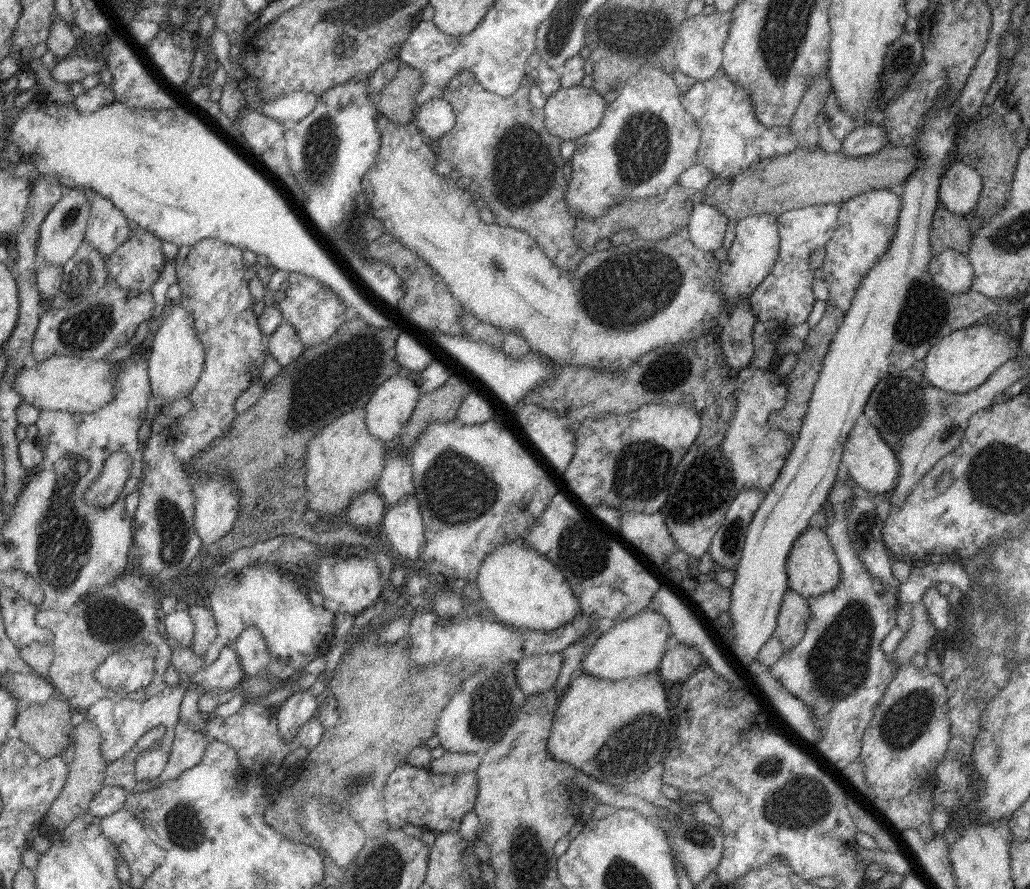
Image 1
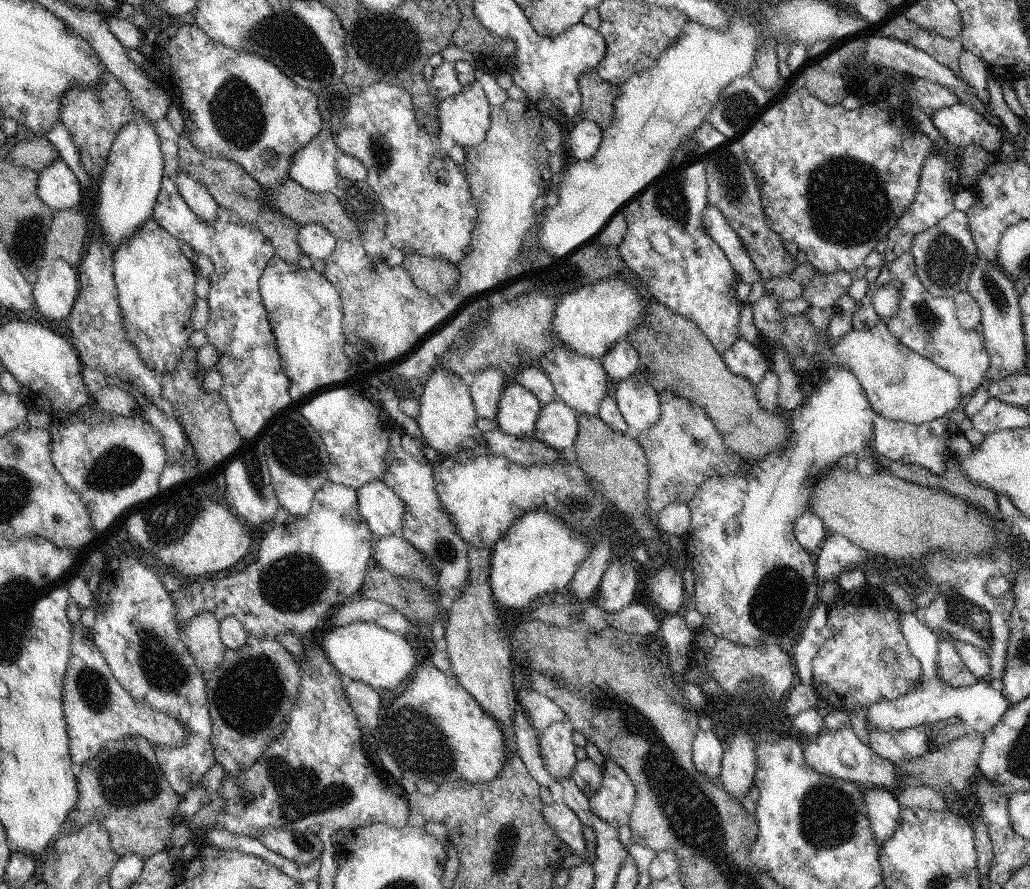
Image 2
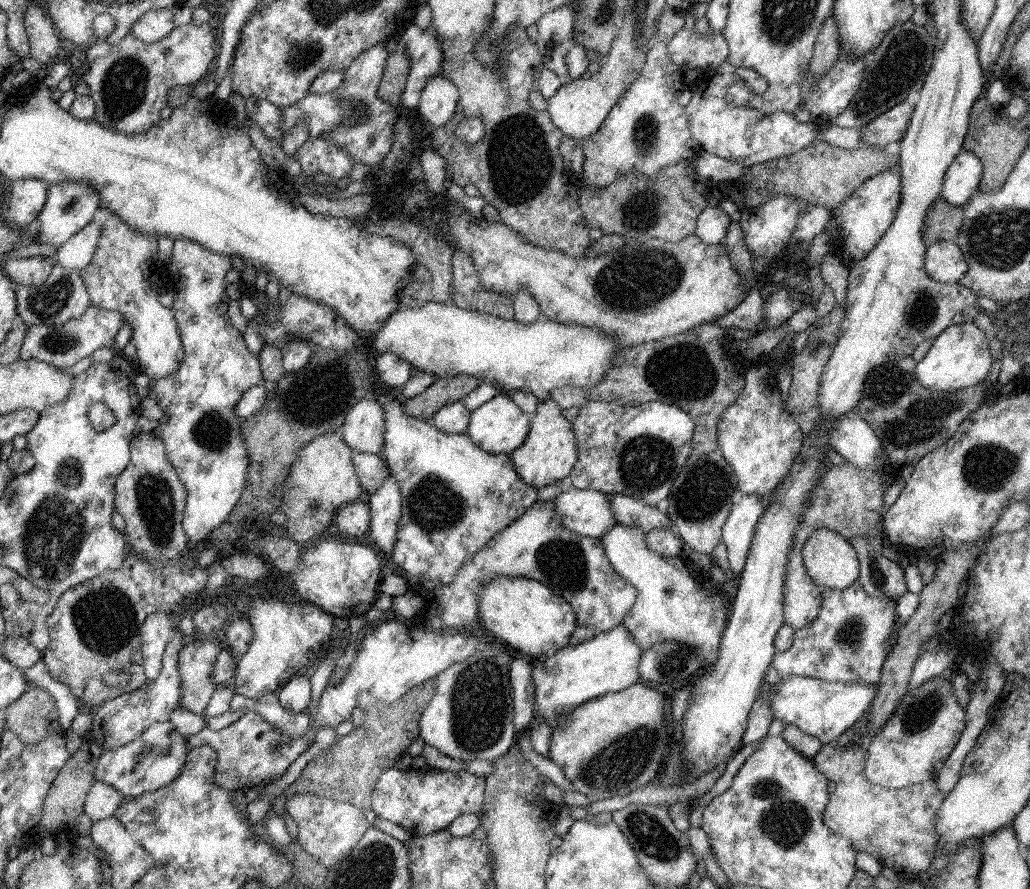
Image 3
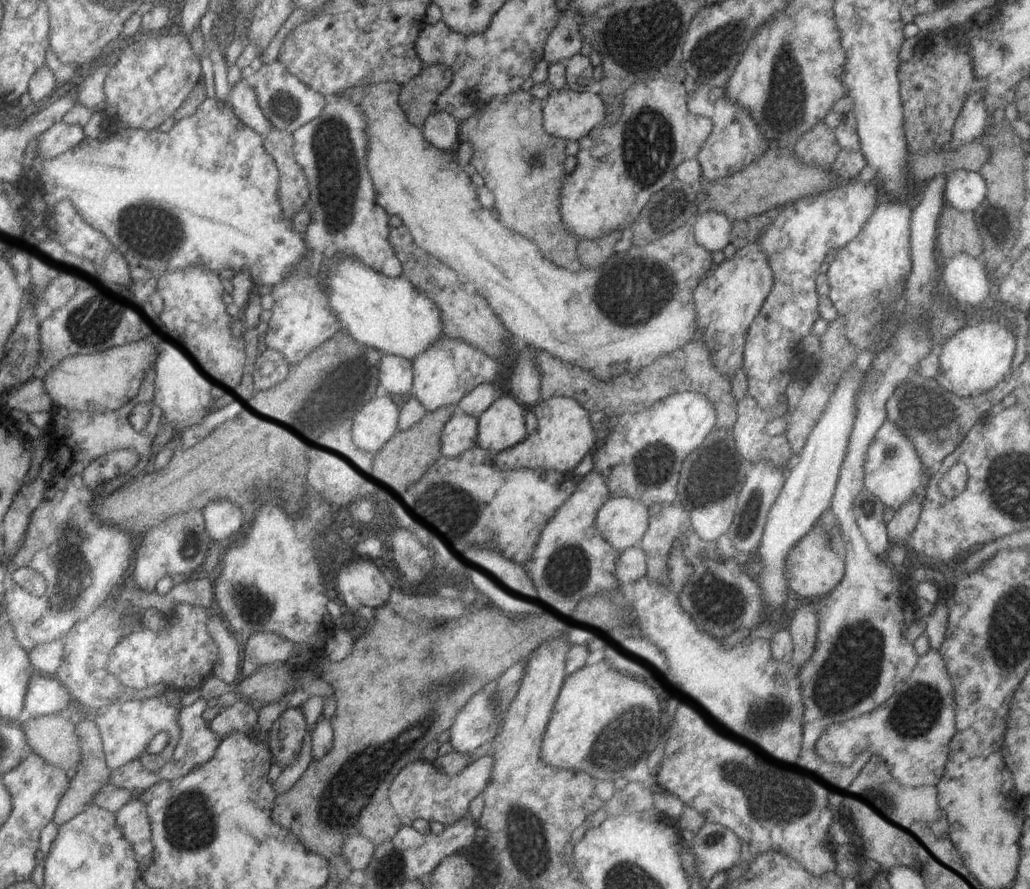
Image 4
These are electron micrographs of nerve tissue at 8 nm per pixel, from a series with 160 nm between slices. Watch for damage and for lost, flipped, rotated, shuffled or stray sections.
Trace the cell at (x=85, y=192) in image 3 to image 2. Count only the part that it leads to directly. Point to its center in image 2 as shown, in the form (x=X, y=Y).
(x=999, y=322)

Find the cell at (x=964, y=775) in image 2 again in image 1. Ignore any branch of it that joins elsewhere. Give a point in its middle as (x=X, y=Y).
(x=49, y=729)

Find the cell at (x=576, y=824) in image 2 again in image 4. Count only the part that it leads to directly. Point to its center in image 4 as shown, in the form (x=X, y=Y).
(x=410, y=855)

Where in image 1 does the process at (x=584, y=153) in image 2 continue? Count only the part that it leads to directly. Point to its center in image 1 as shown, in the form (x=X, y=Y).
(x=436, y=118)

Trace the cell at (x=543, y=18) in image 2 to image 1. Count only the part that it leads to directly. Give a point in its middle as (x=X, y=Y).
(x=461, y=4)

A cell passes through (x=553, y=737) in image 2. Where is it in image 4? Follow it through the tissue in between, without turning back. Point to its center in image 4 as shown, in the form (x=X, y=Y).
(x=476, y=724)

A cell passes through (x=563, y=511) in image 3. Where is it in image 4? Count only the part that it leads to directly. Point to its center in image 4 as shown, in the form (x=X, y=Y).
(x=624, y=522)

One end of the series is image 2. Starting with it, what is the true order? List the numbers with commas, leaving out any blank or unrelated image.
2, 4, 1, 3

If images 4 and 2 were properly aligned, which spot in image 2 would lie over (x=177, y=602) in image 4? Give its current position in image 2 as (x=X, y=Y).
(x=856, y=608)

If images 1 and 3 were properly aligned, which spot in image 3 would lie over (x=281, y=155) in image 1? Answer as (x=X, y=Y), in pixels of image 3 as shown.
(x=297, y=140)

